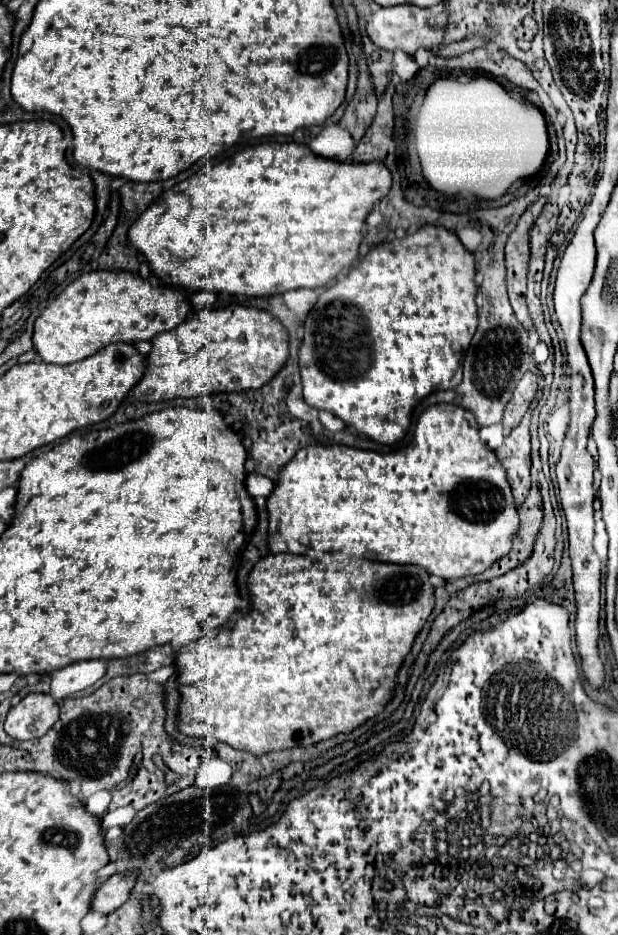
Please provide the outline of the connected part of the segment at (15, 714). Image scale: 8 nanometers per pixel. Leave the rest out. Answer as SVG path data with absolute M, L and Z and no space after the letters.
M27 694L13 706L5 720L5 732L17 740L41 738L59 718L59 704L51 694Z

